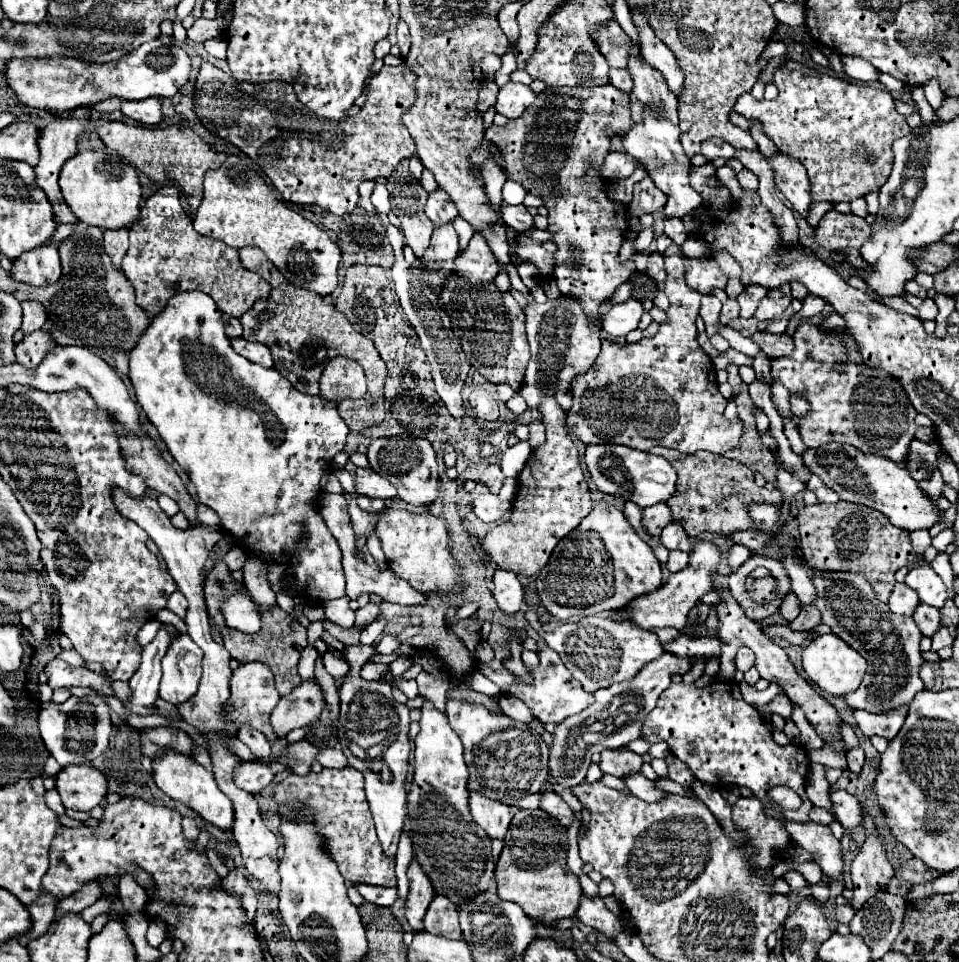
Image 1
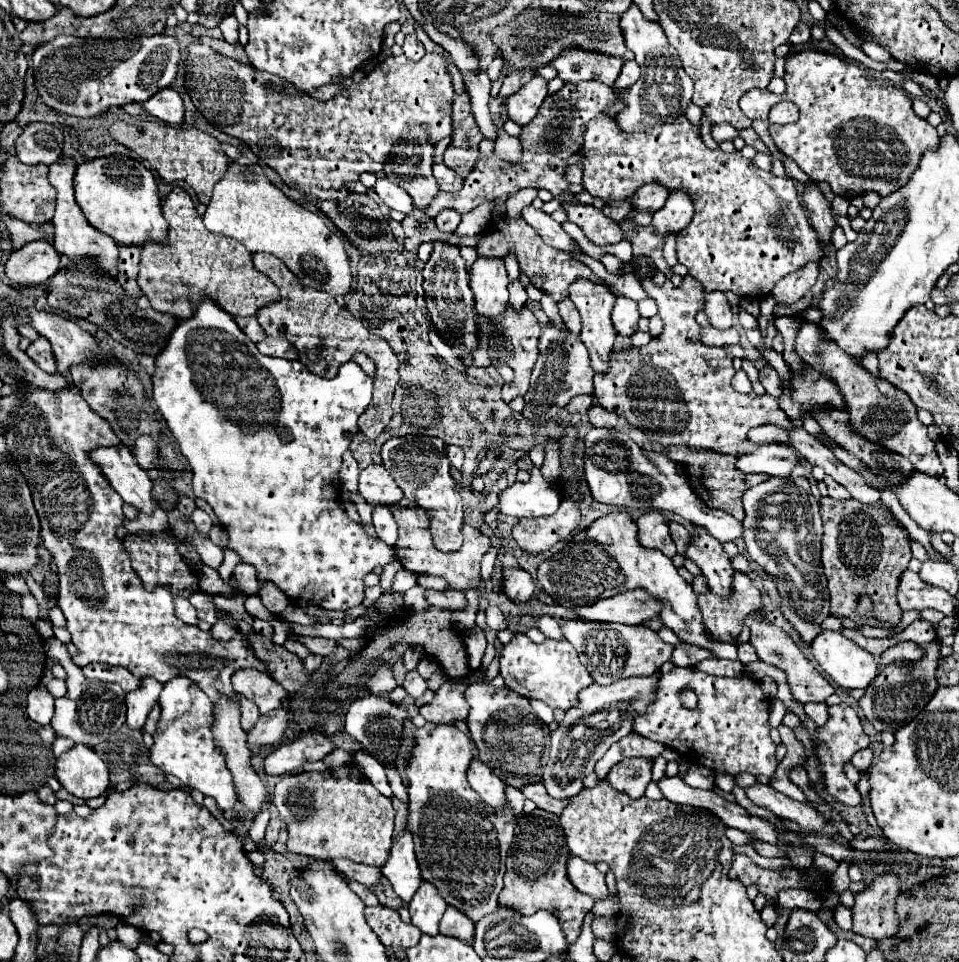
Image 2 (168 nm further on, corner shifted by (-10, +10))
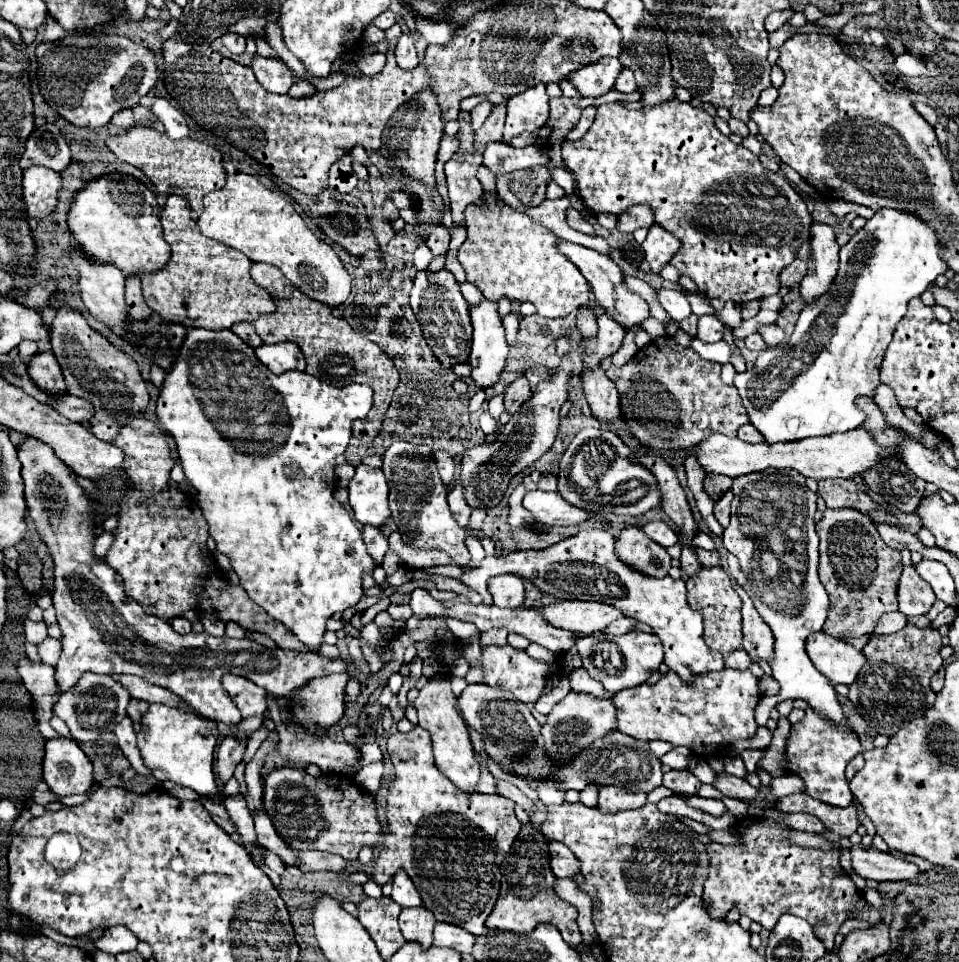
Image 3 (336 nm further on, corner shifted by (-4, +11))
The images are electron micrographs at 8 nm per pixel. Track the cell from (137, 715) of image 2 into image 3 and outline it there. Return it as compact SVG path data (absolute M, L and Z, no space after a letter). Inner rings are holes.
M128 716L116 726L114 734L116 734L116 738L118 738L118 748L124 752L124 756L126 756L128 762L130 762L130 766L132 766L138 774L148 776L150 770L146 770L146 766L144 766L144 762L142 762L142 758L140 758L140 752L138 752L138 748L136 748L136 732L134 732L132 720L130 720Z

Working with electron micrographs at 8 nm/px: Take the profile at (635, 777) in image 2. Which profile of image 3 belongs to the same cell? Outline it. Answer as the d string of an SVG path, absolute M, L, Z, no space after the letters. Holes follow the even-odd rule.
M600 786L600 798L598 798L598 810L604 814L614 814L622 810L634 810L646 804L646 796L642 792L626 792L616 786Z

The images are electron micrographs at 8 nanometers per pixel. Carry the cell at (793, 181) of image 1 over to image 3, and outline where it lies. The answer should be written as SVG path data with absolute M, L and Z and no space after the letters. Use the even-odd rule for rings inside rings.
M814 222L812 224L812 250L808 260L808 274L800 282L800 296L806 304L816 302L824 292L828 292L828 286L832 286L832 280L836 278L838 270L838 254L840 246L836 244L836 236L830 226Z

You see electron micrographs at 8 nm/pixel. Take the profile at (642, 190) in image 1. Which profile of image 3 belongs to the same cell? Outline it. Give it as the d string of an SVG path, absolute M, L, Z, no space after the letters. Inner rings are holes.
M632 206L626 210L626 214L618 216L616 228L624 234L632 234L638 228L650 228L652 224L654 224L654 216L648 206Z

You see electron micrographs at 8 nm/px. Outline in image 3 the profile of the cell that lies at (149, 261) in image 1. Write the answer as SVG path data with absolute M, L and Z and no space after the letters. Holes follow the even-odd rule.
M168 196L168 202L166 202L160 218L162 218L162 228L164 228L164 238L172 248L172 258L164 270L158 270L152 274L142 274L142 290L144 290L146 304L156 314L160 314L166 322L176 322L186 328L224 330L224 328L232 328L232 324L238 324L238 322L254 322L260 314L276 310L272 296L264 288L260 288L252 282L252 278L250 278L252 262L238 250L232 250L216 240L202 236L184 198Z

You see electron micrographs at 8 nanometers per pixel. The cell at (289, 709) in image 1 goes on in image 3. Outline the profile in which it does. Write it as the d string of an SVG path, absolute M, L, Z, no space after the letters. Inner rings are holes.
M234 738L222 740L218 748L218 758L216 758L216 774L218 774L220 784L226 784L232 778L234 768L240 764L244 752L246 752L246 746L240 744L238 740Z

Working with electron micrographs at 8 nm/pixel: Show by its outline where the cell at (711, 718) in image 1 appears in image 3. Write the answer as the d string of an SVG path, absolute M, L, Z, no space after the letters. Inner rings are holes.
M750 670L708 672L692 684L682 682L674 672L668 672L658 684L640 684L636 688L614 694L616 728L638 740L664 740L672 746L686 746L700 758L722 754L732 740L748 740L756 734L754 710L760 700L758 678Z

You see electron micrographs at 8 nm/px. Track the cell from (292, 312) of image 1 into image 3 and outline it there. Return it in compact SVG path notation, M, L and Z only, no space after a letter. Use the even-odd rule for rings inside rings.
M252 264L252 280L266 288L268 294L276 300L276 312L262 314L256 322L256 334L262 338L264 344L278 344L278 342L294 342L300 346L300 350L306 356L306 372L314 378L322 378L322 382L328 384L352 384L352 382L364 382L374 388L374 406L366 414L366 418L352 422L352 432L360 442L372 442L382 426L382 420L386 416L386 410L390 406L392 394L398 386L398 370L394 368L392 360L380 350L378 344L370 342L368 338L360 336L356 330L350 328L350 324L344 318L336 318L332 314L330 306L324 306L306 294L298 292L284 274L270 264Z

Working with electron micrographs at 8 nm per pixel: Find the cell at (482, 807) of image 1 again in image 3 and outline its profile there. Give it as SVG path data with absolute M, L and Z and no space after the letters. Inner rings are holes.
M434 676L430 678L422 688L418 698L412 702L412 706L418 712L418 724L430 732L432 736L432 750L434 750L434 762L438 770L454 782L464 792L474 792L476 782L480 778L480 768L476 754L472 750L468 730L464 726L464 720L458 716L454 708L454 694L450 690L450 680L446 676Z

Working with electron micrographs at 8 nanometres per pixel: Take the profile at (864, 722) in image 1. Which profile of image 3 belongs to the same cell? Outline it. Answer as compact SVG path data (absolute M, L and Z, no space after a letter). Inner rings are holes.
M906 624L900 632L888 636L874 636L862 648L866 666L860 670L854 684L850 684L848 698L856 706L858 714L878 732L892 738L912 718L924 714L932 706L936 694L930 688L930 678L942 666L942 636L934 628L920 630L914 624Z

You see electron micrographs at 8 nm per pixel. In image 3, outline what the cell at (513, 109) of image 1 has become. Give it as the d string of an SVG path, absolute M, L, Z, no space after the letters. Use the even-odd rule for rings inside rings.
M534 86L516 94L508 100L508 114L502 142L510 144L514 136L522 132L534 132L548 120L548 100L546 86Z

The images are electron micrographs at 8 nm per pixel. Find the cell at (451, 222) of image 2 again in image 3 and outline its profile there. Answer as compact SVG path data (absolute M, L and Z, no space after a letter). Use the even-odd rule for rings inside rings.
M434 226L430 238L426 240L426 246L430 248L432 256L444 256L448 252L448 242L450 242L450 234L444 226Z

